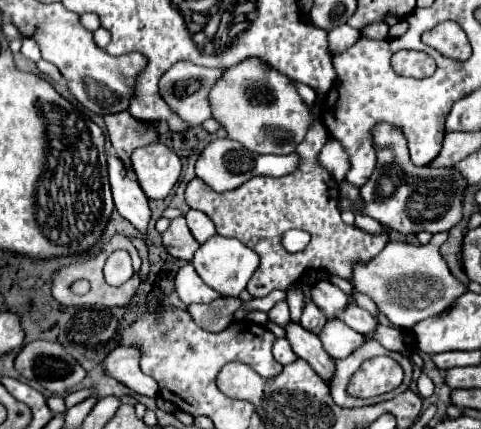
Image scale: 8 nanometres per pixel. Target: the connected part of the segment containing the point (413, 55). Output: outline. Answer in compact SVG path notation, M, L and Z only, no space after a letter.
M401 51L391 57L391 67L399 75L423 79L435 73L435 63L427 53L421 51Z

